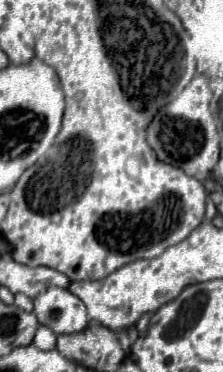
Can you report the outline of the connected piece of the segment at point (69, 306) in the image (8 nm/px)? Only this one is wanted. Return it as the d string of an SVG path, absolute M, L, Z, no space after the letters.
M48 288L34 300L34 314L40 324L56 334L74 334L88 328L88 312L84 302L70 290Z

